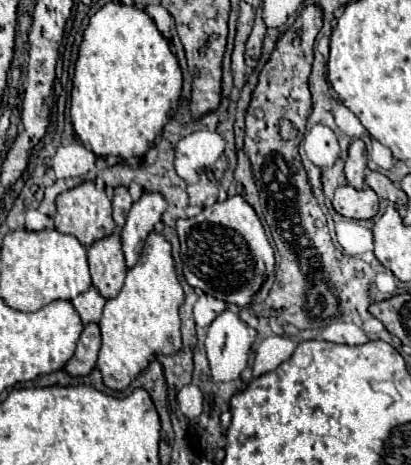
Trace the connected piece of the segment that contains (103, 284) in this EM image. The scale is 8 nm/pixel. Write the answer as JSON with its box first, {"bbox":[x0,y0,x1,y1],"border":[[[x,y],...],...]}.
{"bbox":[88,231,126,297],"border":[[[114,231],[112,235],[98,239],[88,247],[88,263],[92,285],[106,297],[116,297],[120,287],[124,285],[126,275],[126,261],[120,243],[120,233]]]}

